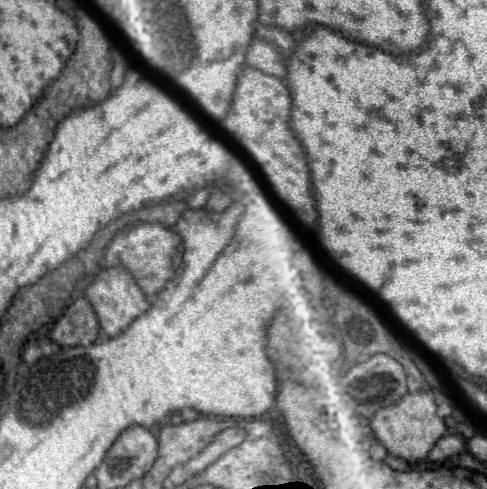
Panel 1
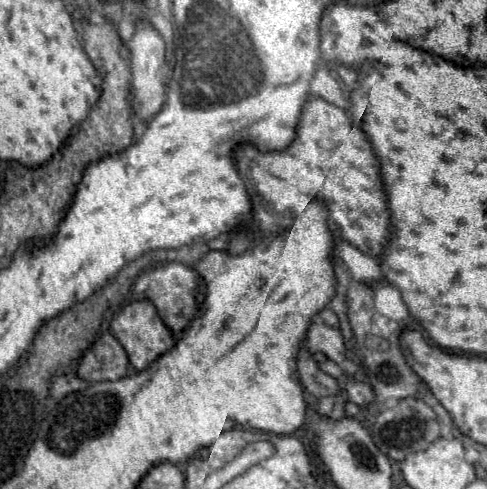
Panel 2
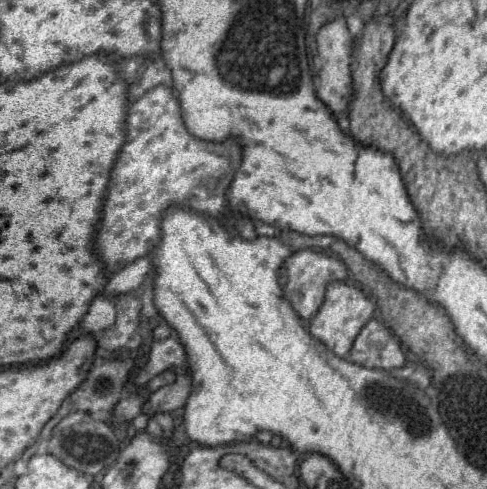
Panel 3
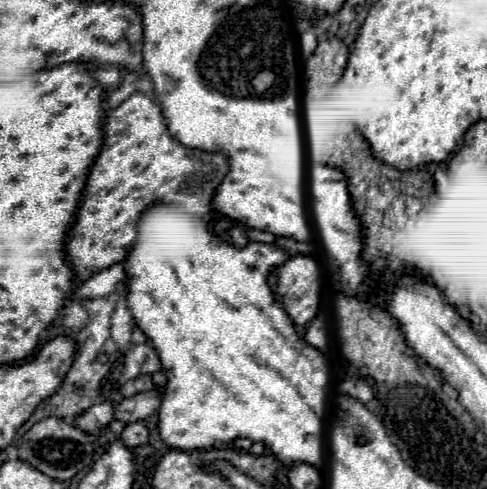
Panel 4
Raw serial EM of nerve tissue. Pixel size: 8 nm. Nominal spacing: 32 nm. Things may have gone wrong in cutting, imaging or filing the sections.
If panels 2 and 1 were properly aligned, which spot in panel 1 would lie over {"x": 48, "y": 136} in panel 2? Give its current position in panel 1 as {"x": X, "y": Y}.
{"x": 21, "y": 98}

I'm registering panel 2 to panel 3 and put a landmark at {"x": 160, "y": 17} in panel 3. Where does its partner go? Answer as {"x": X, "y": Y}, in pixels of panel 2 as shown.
{"x": 321, "y": 30}

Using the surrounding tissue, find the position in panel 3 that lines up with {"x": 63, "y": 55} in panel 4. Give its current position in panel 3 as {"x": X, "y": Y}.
{"x": 81, "y": 51}

